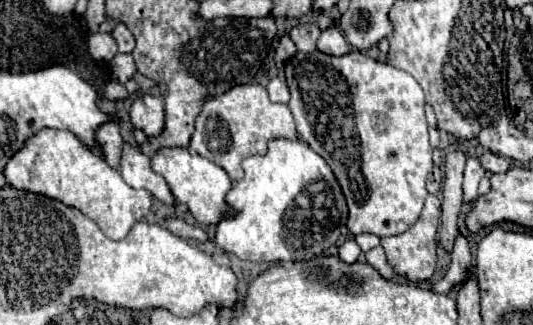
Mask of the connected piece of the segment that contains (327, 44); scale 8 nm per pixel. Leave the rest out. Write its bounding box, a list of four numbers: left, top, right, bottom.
[317,26,351,56]

